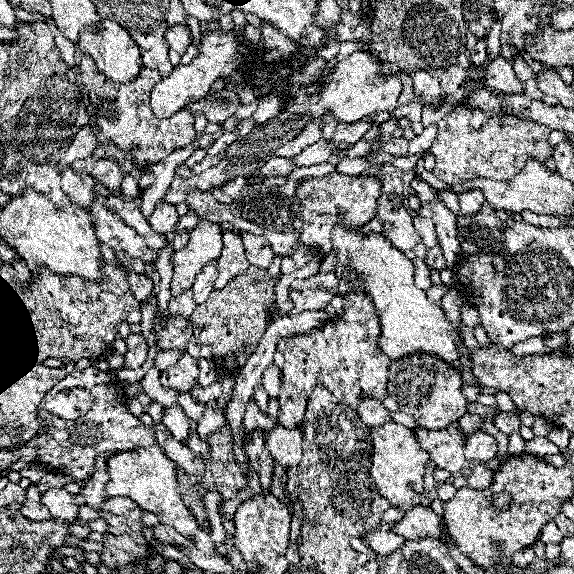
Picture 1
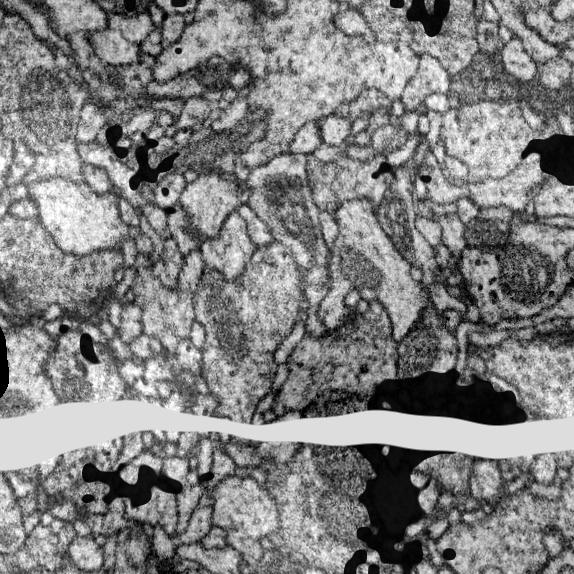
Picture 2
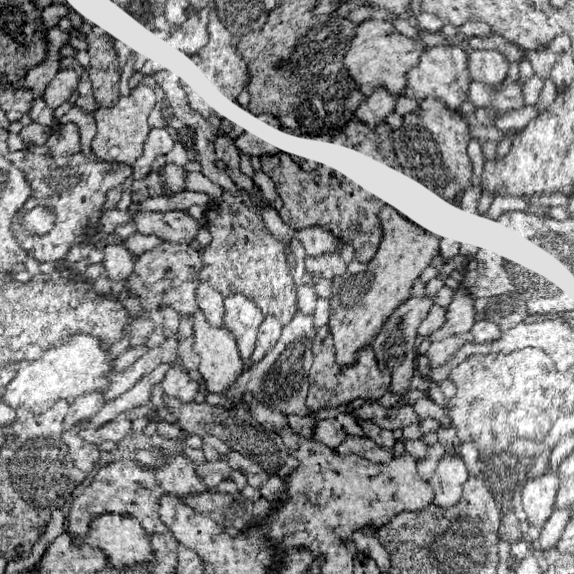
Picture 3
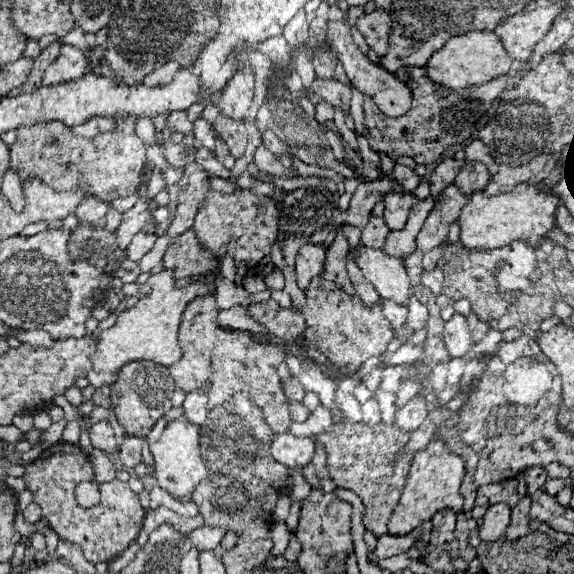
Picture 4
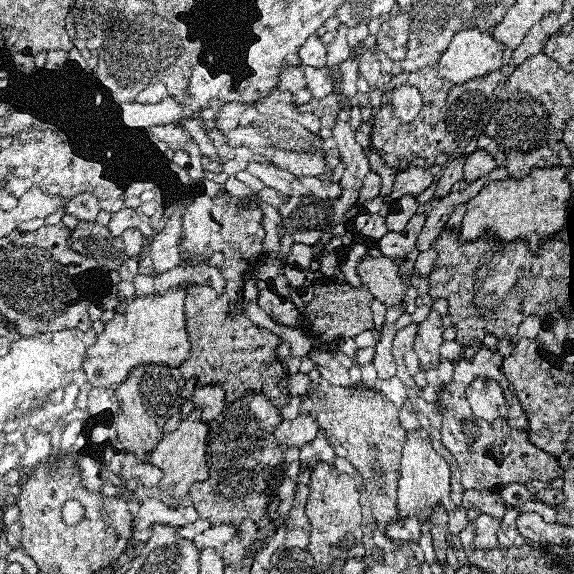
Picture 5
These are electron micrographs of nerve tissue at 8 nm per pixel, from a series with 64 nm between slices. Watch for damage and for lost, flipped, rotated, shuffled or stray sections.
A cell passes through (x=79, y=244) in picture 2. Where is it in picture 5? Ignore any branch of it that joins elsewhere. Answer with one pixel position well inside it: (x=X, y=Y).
(x=534, y=206)

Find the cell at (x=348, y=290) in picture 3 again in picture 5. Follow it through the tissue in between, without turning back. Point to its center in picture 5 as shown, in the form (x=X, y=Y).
(x=152, y=329)

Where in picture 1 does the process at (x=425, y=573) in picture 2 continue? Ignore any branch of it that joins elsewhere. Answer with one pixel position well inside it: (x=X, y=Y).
(x=420, y=523)

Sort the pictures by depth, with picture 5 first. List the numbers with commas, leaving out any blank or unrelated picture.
5, 4, 1, 3, 2

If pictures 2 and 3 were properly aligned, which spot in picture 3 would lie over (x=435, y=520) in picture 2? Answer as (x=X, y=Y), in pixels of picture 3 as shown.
(x=423, y=25)

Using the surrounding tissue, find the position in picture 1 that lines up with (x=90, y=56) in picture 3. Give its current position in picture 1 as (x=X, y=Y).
(x=99, y=540)

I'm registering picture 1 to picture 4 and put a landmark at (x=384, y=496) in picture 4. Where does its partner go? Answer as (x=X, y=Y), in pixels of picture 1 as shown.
(x=201, y=500)

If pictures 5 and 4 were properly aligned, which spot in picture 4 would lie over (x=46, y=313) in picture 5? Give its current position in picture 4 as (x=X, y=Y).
(x=45, y=322)

